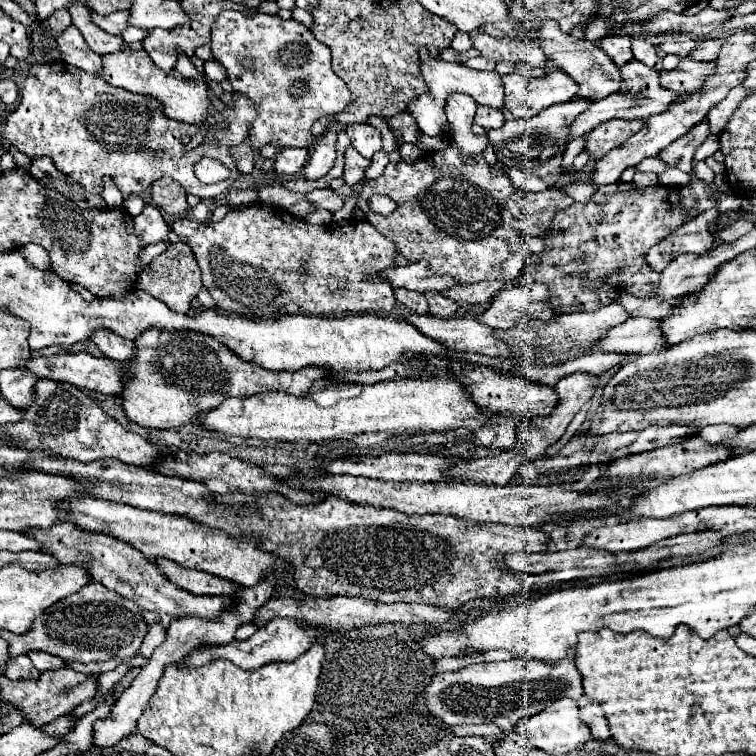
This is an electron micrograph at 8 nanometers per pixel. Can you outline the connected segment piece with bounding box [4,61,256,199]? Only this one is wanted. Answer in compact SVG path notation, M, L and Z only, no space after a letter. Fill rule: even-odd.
M62 61L52 63L52 65L36 63L30 67L28 77L24 81L20 105L4 121L4 141L10 147L16 147L20 153L28 155L30 159L40 159L44 155L50 157L58 171L72 177L76 183L80 183L86 191L90 191L94 195L102 193L104 177L110 177L124 195L140 195L150 187L150 183L168 175L168 177L176 179L184 187L186 193L198 195L200 199L212 199L212 197L226 193L226 189L238 179L240 171L236 167L236 161L234 161L230 149L248 138L250 119L254 119L254 115L256 113L254 113L252 103L246 97L240 97L234 93L234 107L226 107L223 112L223 117L229 120L228 127L225 130L218 130L215 125L210 128L203 126L201 129L204 137L202 145L184 153L184 145L180 143L180 137L184 133L194 135L198 131L198 127L178 123L174 119L166 117L164 107L158 99L154 99L150 95L136 95L130 91L122 91L118 87L108 85L102 77L86 73L78 67L72 67ZM202 157L214 157L214 159L222 161L230 169L228 183L216 183L216 185L200 183L194 177L194 165Z

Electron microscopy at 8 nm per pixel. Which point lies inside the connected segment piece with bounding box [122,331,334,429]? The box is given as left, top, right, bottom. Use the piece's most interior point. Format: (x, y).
(180, 375)

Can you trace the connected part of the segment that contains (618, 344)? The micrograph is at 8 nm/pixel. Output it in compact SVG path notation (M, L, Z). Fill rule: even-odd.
M636 317L630 319L622 327L614 327L610 335L606 335L606 343L596 347L594 351L622 351L622 353L660 353L668 349L670 343L662 337L660 319Z

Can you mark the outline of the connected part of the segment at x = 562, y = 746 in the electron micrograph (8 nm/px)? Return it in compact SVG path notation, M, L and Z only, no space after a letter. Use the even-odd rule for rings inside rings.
M558 699L546 711L540 711L538 715L530 715L530 717L518 721L516 733L526 737L532 743L532 747L542 749L550 755L566 755L574 749L580 749L584 743L592 741L588 725L578 715L578 703L572 699Z

